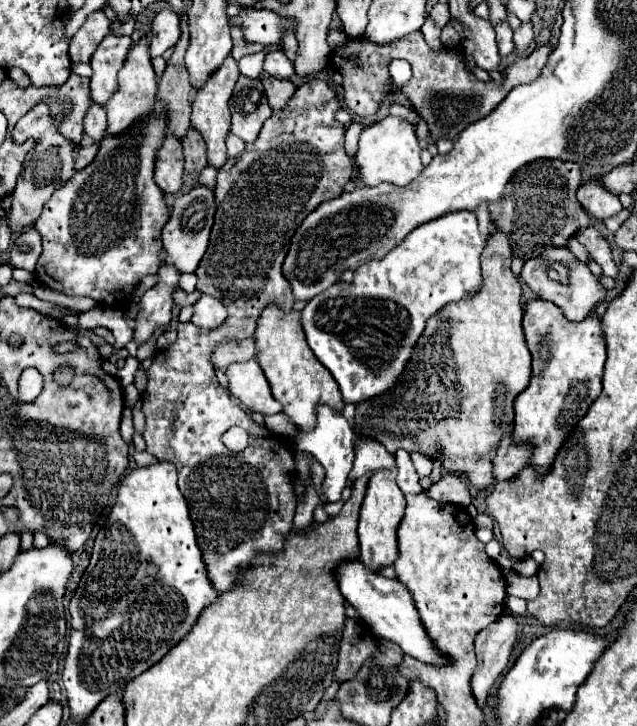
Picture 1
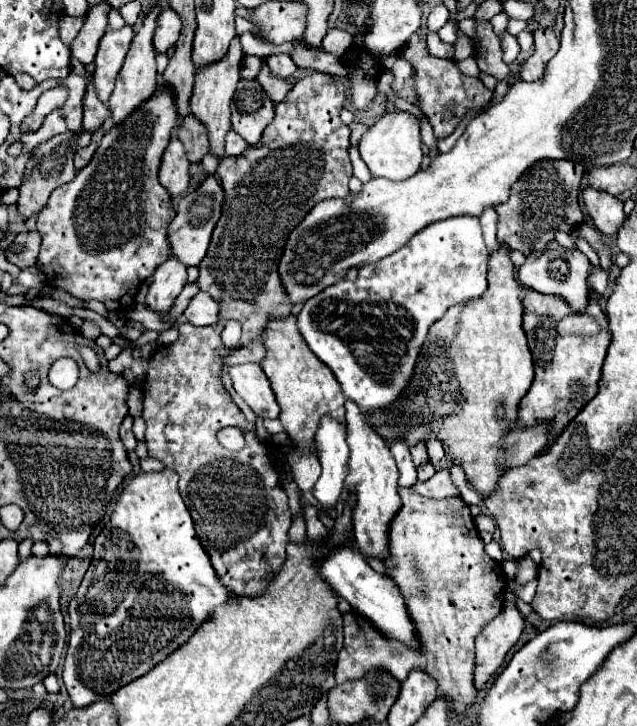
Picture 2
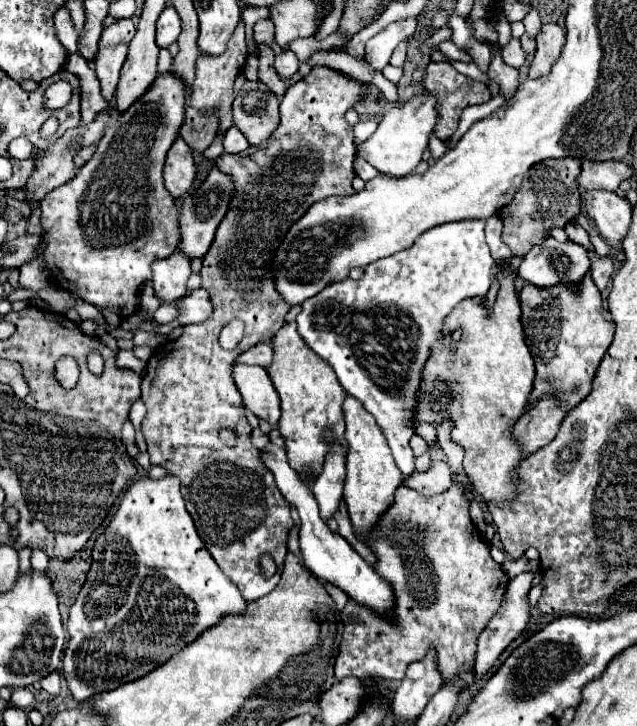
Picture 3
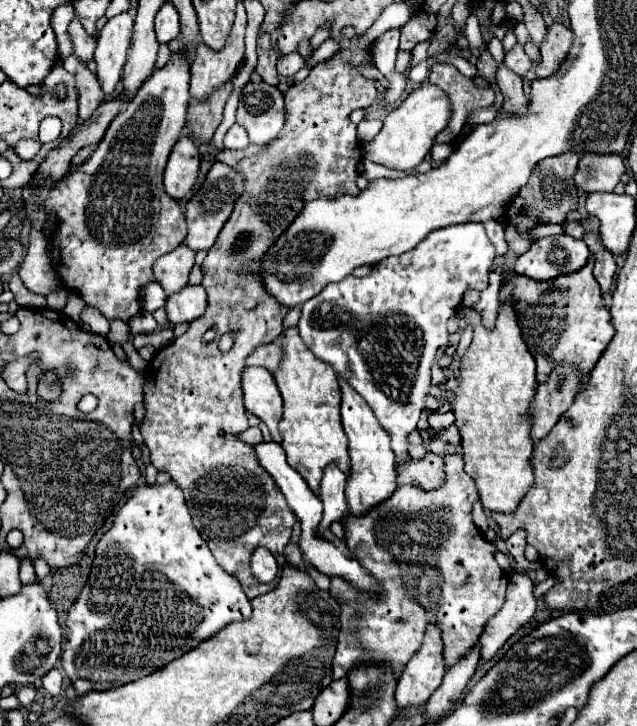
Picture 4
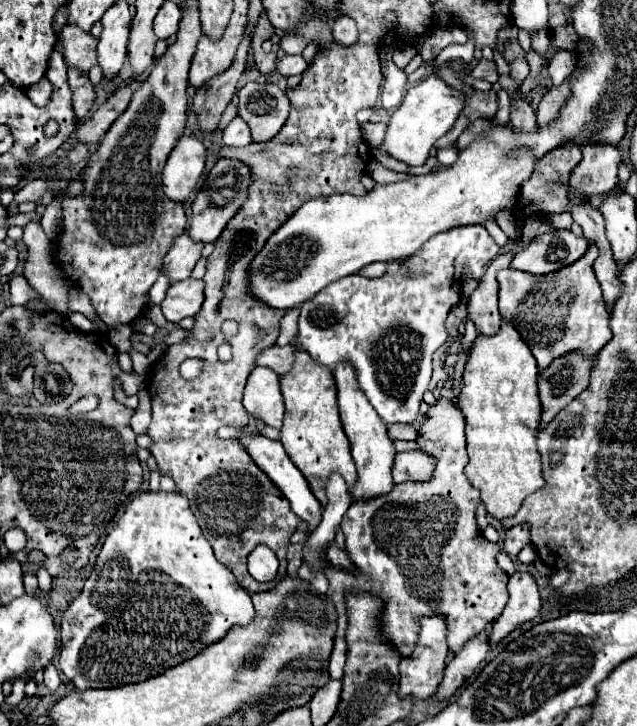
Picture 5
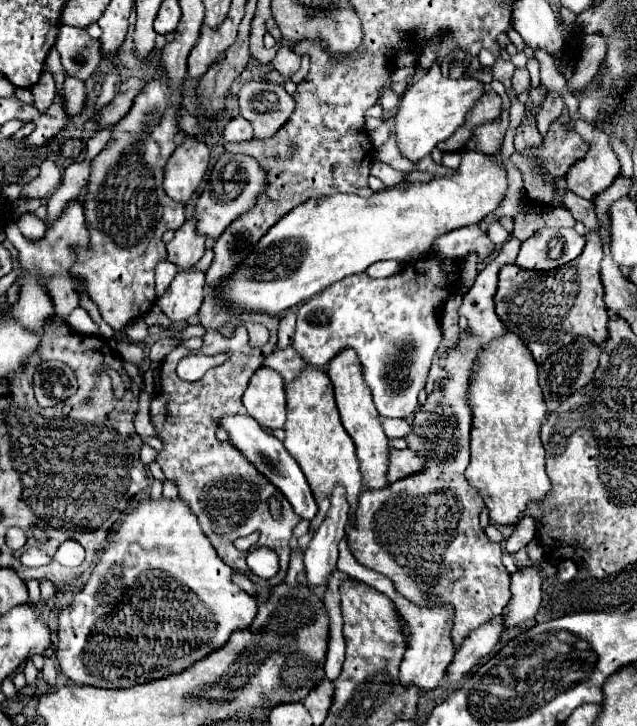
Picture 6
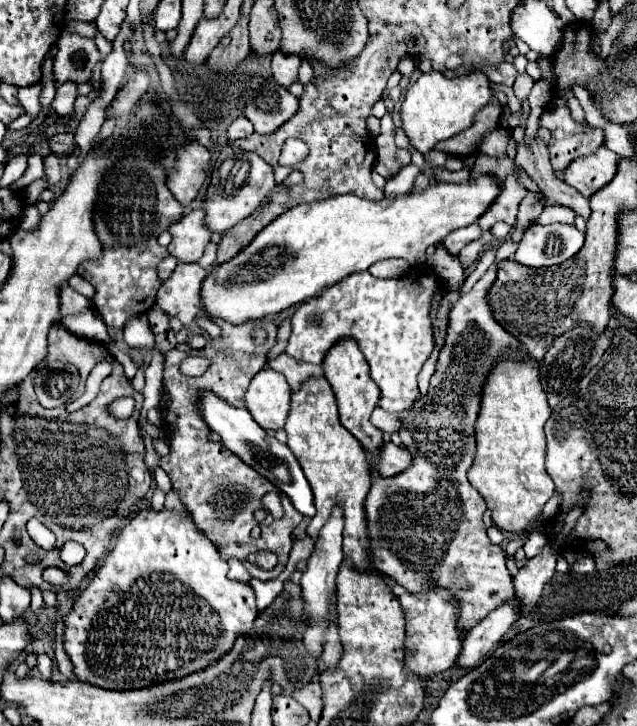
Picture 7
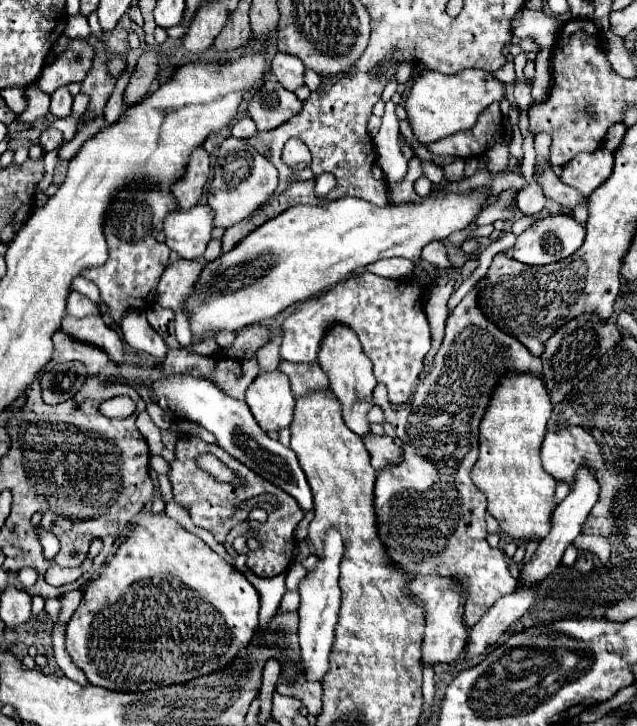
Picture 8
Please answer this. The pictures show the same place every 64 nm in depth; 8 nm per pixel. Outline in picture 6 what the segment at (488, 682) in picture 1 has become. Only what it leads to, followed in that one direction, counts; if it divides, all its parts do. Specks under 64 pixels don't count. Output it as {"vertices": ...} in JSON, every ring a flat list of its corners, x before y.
{"vertices":[[542,564,540,568,522,568,510,578,512,598,502,614,504,630,510,630,530,618,536,616,542,602,542,578,552,576,556,570,550,564]]}

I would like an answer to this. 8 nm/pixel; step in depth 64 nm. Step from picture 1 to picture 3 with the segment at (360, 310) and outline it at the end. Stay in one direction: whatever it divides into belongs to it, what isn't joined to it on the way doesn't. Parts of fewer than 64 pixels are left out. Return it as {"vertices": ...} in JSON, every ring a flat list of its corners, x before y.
{"vertices":[[484,220,440,224,416,238,404,252,396,252,384,260,368,264,360,280,346,278,330,284,320,294,304,302,302,312,296,318,298,334,304,342,332,366,342,388,360,400,362,406,376,418,404,478,414,474,414,456,408,442,414,434,412,416,416,408,416,390,420,386,420,368,424,368,428,348,438,340,440,324,458,302,472,296,484,296,488,292,494,268,496,262,484,240]]}

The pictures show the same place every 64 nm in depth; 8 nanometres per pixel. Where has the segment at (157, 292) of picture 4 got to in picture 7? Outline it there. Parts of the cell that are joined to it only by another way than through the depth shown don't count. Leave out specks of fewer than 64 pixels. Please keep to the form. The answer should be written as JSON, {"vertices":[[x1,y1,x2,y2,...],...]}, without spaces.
{"vertices":[[168,256,162,264,158,264,158,278,160,278,160,282,166,282,170,278,170,274,176,268,176,264,178,264,178,260,172,258,172,256]]}

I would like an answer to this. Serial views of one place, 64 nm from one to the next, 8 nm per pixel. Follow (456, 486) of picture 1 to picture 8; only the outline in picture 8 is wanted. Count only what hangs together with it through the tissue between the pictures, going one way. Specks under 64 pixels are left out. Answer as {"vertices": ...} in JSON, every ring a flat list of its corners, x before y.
{"vertices":[[368,434,364,438,364,444,366,444,366,450,372,456,374,470,384,470,386,466,394,466,394,464,400,464,402,462,404,450,398,448,390,436]]}

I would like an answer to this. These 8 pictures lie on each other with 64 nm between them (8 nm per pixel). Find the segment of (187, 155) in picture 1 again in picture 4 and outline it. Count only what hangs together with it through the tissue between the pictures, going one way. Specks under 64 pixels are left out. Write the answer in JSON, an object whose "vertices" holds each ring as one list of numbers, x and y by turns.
{"vertices":[[232,80,230,84,224,84,222,88,218,88,206,102,190,100,186,130,198,144,208,144,212,140,214,130,222,122,224,104,230,92,232,92]]}

